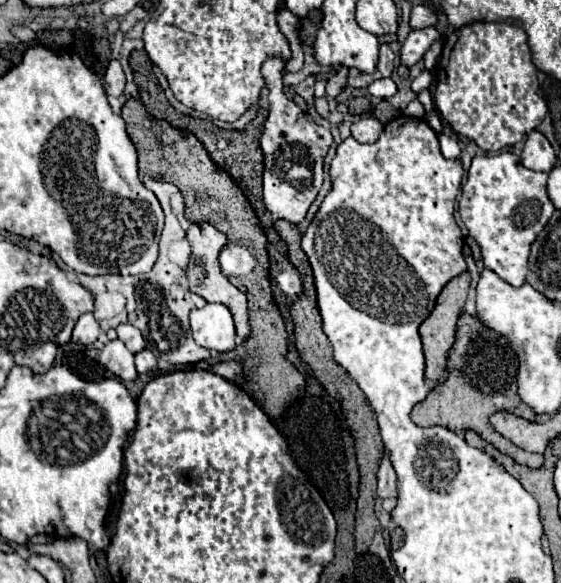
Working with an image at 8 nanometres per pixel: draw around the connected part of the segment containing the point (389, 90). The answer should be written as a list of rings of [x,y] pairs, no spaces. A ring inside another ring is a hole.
[[[381,78],[381,80],[375,80],[371,86],[369,86],[369,94],[375,96],[375,98],[391,98],[397,94],[397,84],[393,82],[393,78]]]

